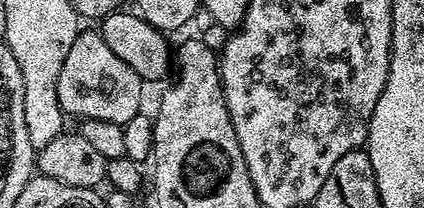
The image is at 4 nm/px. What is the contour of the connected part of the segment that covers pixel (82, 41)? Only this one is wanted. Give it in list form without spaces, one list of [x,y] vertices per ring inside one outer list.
[[[81,31],[77,38],[73,40],[69,47],[68,56],[64,58],[64,66],[60,66],[60,76],[56,82],[56,94],[63,113],[67,117],[82,116],[83,121],[103,120],[109,124],[126,124],[133,116],[139,115],[142,104],[142,87],[144,81],[142,77],[124,62],[124,58],[118,58],[112,50],[108,49],[108,44],[104,42],[101,33]]]

